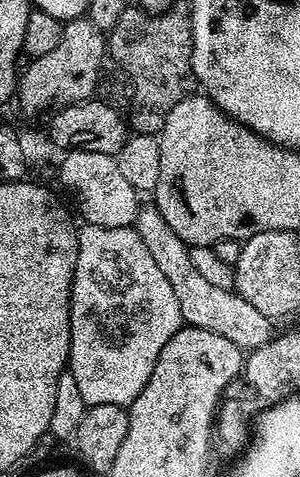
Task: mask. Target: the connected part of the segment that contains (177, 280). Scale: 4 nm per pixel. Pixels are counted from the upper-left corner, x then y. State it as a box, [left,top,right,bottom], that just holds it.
[133,205,273,351]

